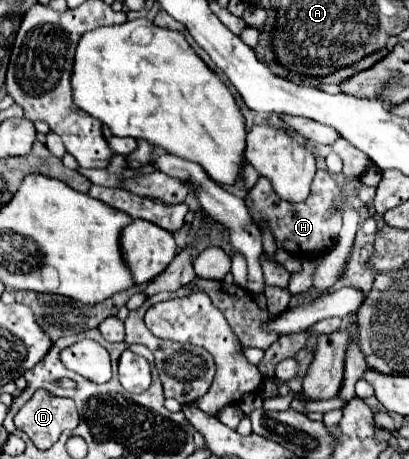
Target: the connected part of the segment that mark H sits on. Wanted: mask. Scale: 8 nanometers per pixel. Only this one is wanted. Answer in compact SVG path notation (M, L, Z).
M324 169L316 171L314 183L312 183L312 191L310 191L308 199L302 201L302 203L282 201L274 193L272 183L266 177L260 177L256 181L256 185L246 193L244 201L246 201L246 207L250 211L252 221L260 229L262 229L262 225L266 225L272 231L276 247L284 249L290 255L296 255L300 259L316 259L322 253L330 251L330 247L336 243L338 233L342 229L340 207L344 203L344 191L336 183L336 179Z

